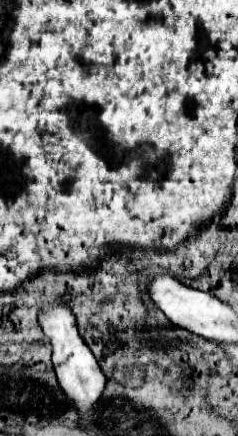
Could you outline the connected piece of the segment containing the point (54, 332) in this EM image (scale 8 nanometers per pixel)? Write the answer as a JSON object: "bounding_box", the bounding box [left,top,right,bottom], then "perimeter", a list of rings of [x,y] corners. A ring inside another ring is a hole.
{"bounding_box":[39,302,105,420],"perimeter":[[[53,302],[47,304],[43,308],[43,312],[39,314],[39,324],[51,344],[53,350],[53,366],[57,372],[57,380],[61,390],[67,394],[67,398],[75,404],[79,416],[83,420],[91,420],[95,404],[99,402],[103,390],[105,390],[105,374],[99,368],[99,362],[95,360],[93,352],[87,348],[87,344],[83,342],[83,338],[77,332],[77,322],[75,316],[71,314],[69,308],[65,308],[61,302]]]}

